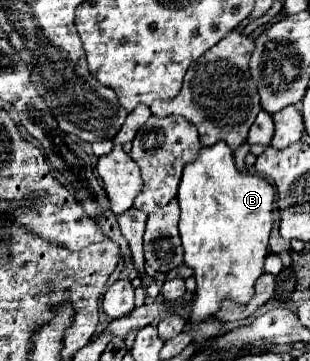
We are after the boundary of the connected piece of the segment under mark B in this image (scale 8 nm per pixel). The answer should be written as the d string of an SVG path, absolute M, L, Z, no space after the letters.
M217 141L213 147L203 147L193 163L187 163L179 183L179 233L185 249L185 265L195 271L197 291L191 303L191 325L197 327L207 317L213 317L223 299L247 303L253 297L253 283L263 275L263 263L269 247L269 233L273 227L273 187L267 179L247 175L237 169L231 147Z

